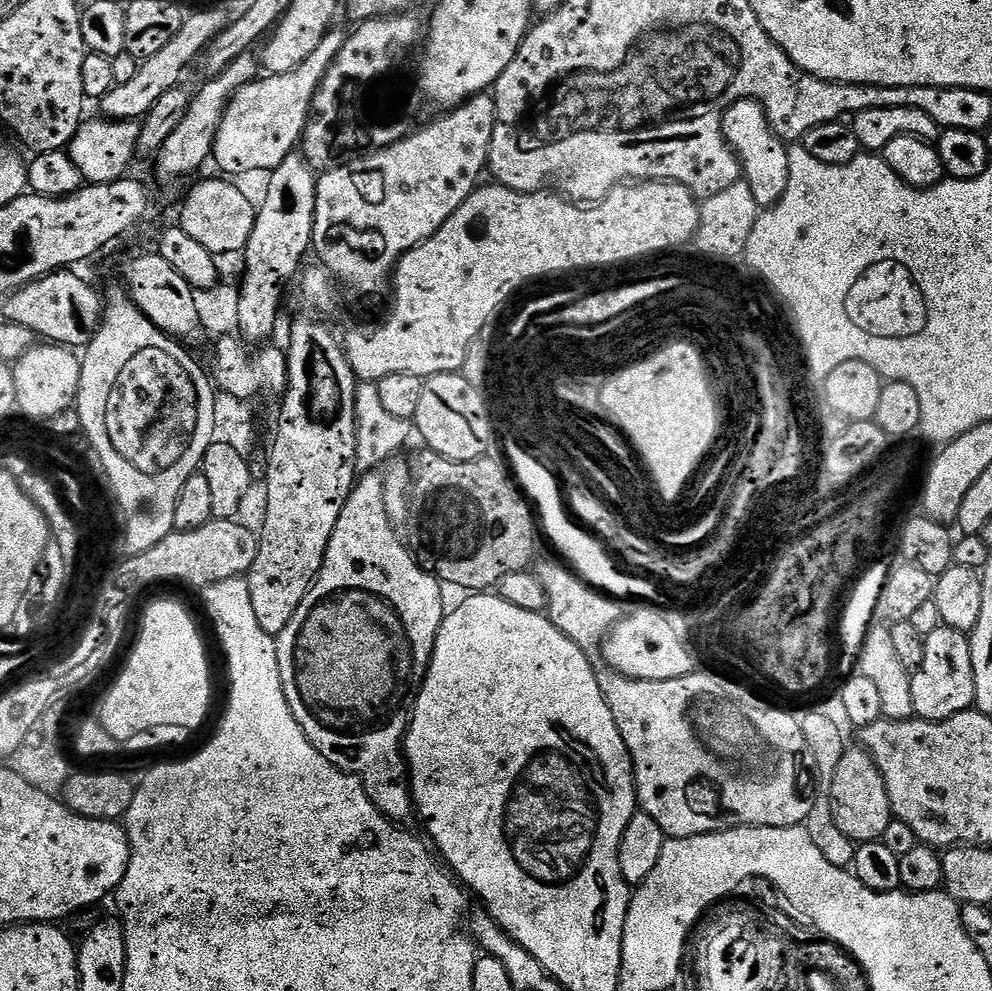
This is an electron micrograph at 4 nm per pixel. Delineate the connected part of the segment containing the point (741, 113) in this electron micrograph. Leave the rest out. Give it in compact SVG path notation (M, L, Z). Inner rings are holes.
M739 100L724 112L724 139L740 157L742 179L750 186L754 199L763 210L772 208L786 194L790 182L789 145L777 136L763 106L756 100Z

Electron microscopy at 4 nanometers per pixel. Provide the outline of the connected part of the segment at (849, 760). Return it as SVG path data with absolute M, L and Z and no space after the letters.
M859 746L849 747L830 778L832 792L832 813L834 822L846 838L857 842L876 842L882 834L886 834L886 826L893 820L890 798L886 790L886 782L873 762L872 756Z

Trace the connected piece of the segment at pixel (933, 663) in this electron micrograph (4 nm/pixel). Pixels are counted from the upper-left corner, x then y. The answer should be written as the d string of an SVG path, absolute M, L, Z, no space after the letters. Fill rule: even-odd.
M942 626L924 637L924 645L926 658L922 658L919 670L912 673L916 716L922 720L948 720L954 714L969 711L976 702L971 639L963 632Z

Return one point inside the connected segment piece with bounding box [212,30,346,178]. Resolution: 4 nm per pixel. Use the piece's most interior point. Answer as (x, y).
(264, 123)

